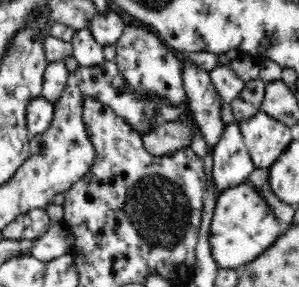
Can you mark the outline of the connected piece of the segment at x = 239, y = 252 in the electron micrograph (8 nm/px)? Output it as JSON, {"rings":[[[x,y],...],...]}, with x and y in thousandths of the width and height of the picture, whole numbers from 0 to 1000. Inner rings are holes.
{"rings":[[[806,638],[799,648],[756,655],[722,697],[696,847],[732,934],[793,941],[846,913],[940,819],[930,767],[849,655],[849,645]]]}

